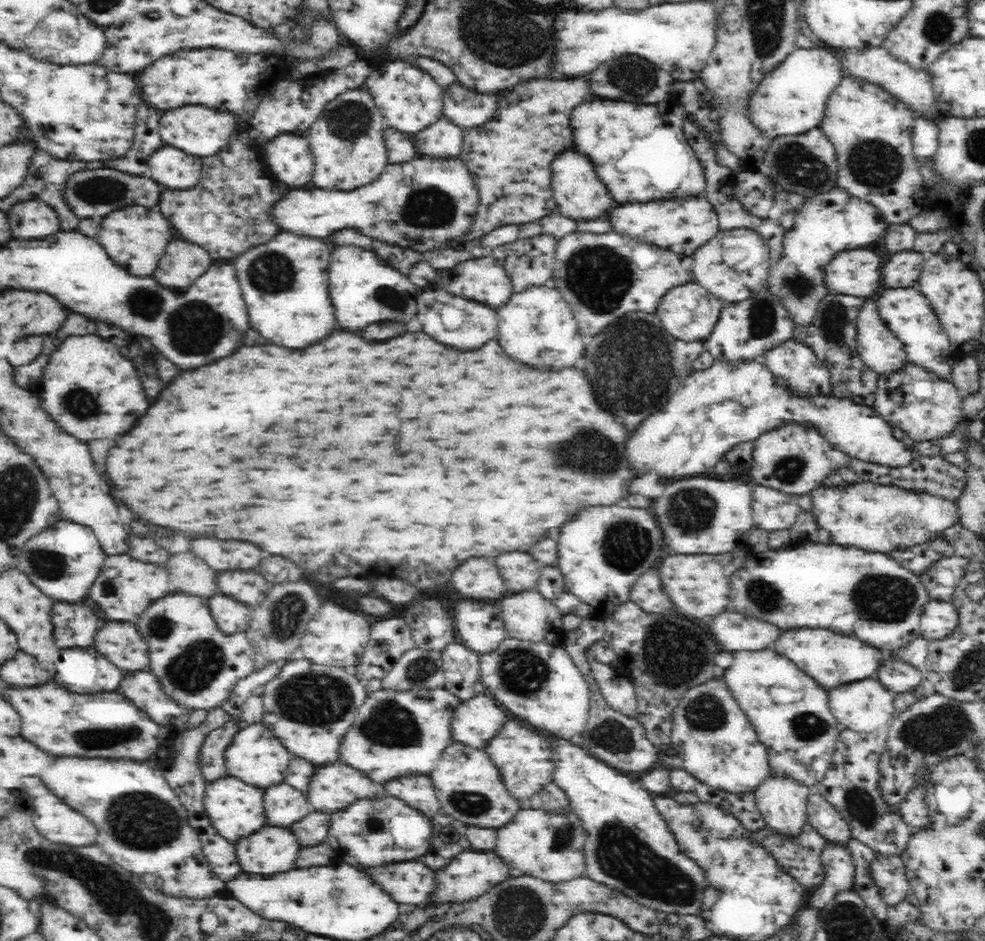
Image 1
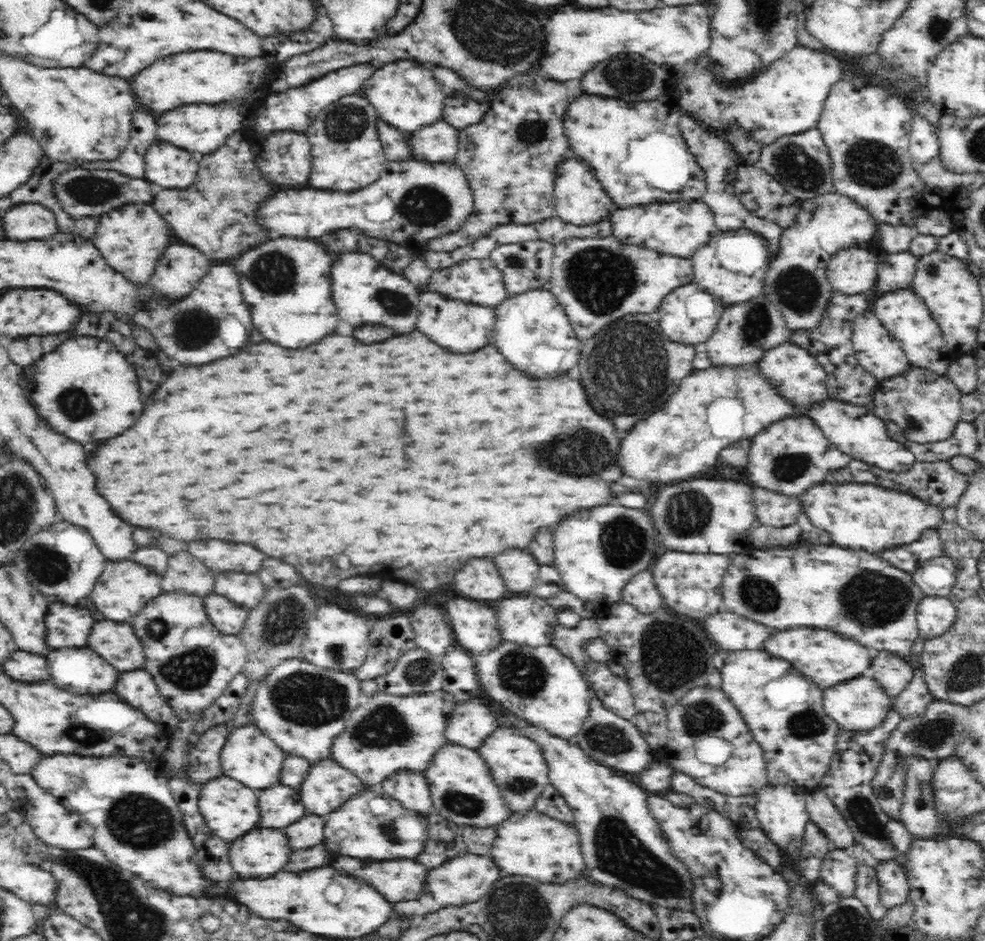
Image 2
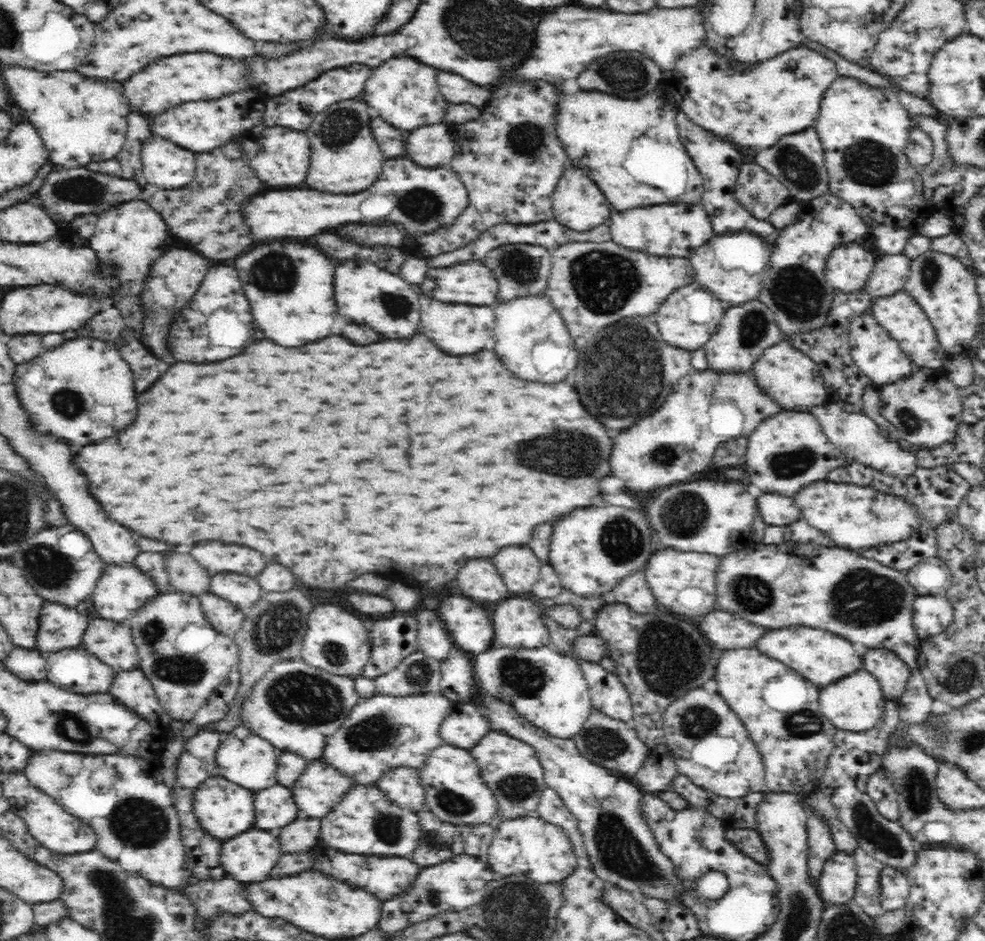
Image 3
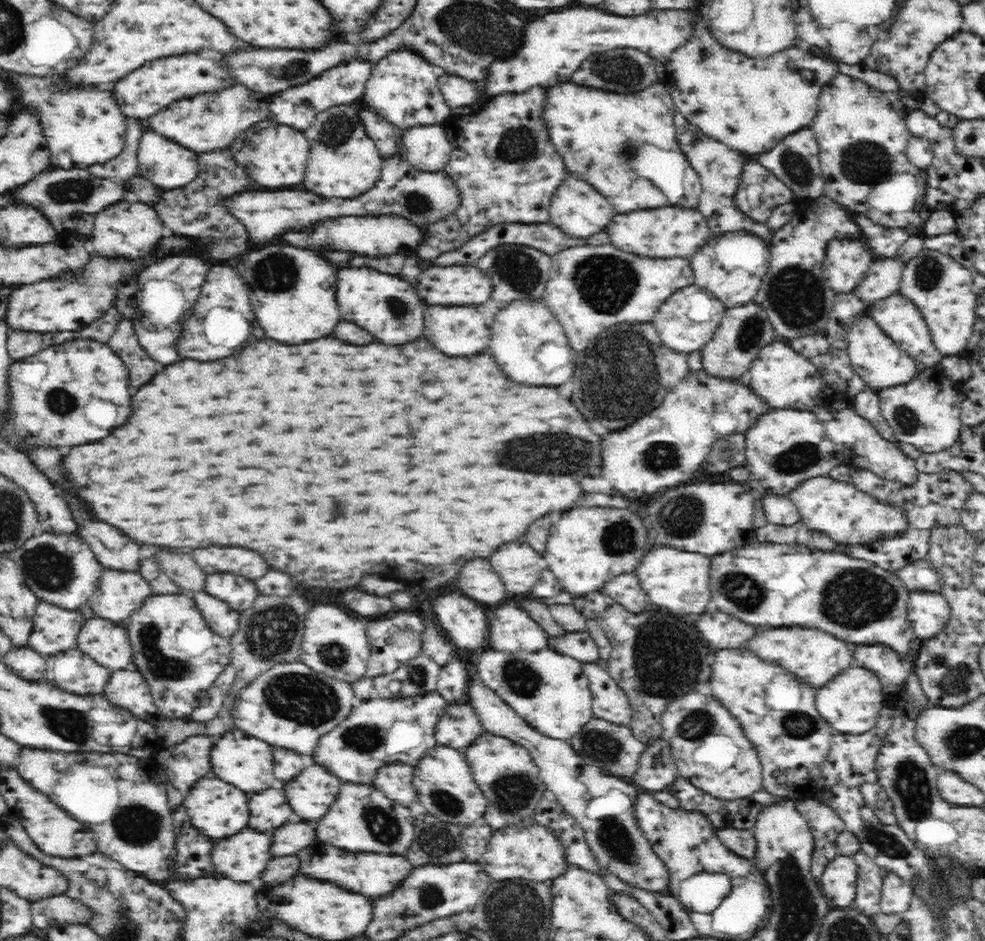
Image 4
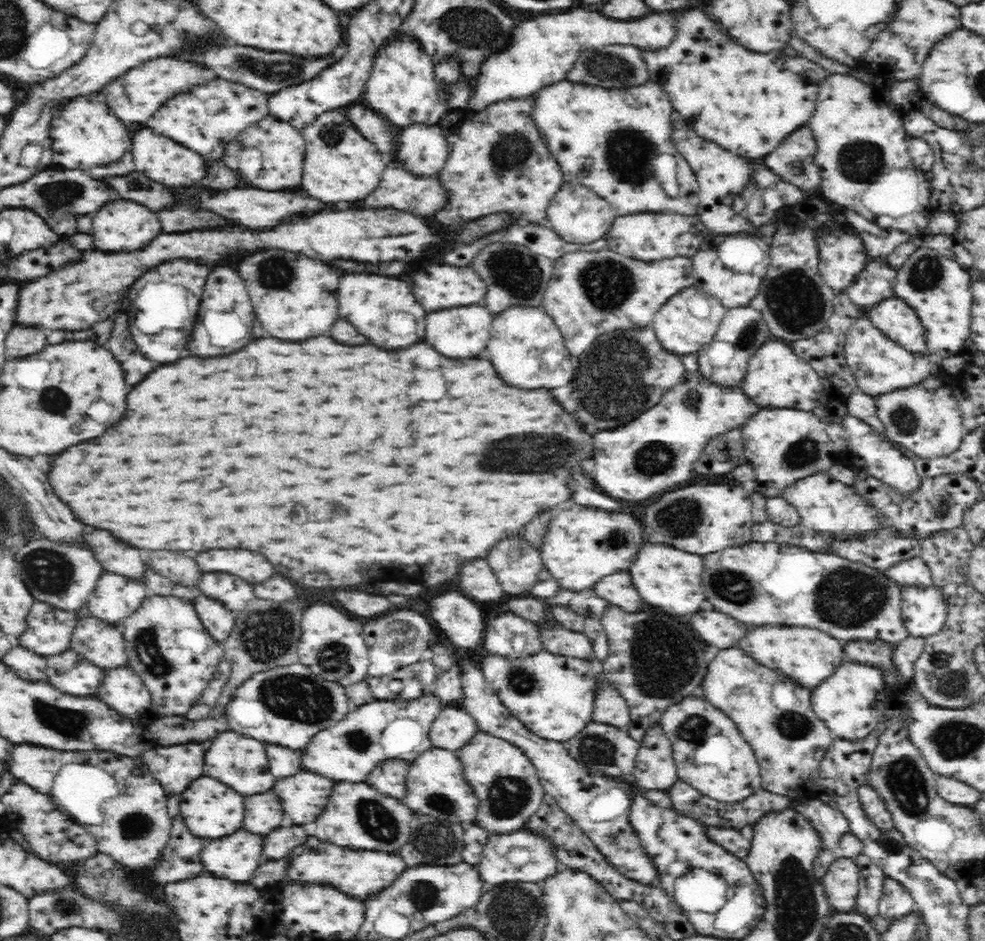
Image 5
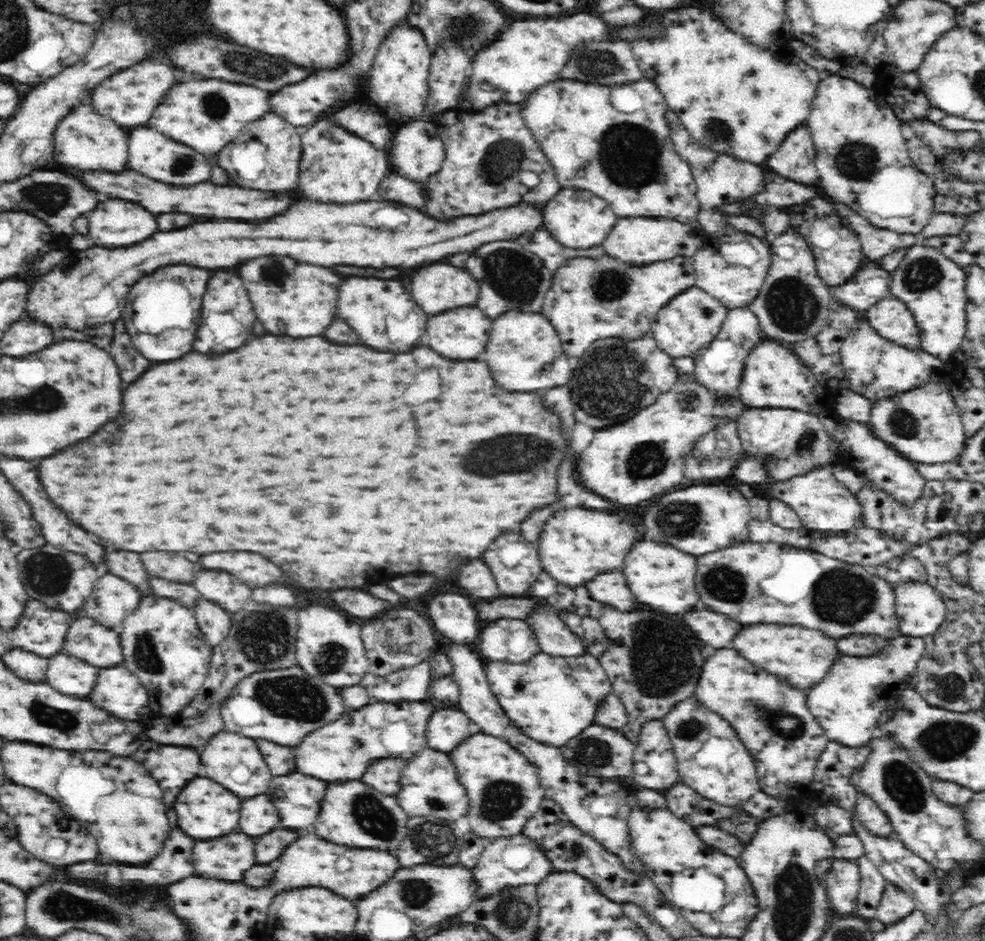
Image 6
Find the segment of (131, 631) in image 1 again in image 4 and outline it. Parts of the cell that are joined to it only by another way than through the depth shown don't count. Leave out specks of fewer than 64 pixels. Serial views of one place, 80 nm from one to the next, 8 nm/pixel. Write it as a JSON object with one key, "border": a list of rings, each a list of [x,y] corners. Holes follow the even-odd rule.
{"border":[[[100,617],[85,622],[78,636],[78,648],[110,670],[136,670],[130,642],[127,628]]]}

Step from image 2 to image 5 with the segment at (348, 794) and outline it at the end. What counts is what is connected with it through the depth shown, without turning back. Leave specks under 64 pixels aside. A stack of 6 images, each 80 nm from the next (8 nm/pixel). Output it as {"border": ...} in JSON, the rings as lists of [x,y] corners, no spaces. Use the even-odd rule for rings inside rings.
{"border":[[[304,770],[292,778],[278,780],[276,788],[282,806],[292,816],[294,824],[314,822],[330,802],[336,781],[312,770]]]}

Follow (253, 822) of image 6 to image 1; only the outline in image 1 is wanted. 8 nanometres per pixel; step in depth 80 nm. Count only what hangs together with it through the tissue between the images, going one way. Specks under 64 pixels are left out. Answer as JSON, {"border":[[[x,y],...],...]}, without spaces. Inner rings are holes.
{"border":[[[282,782],[266,790],[266,812],[270,814],[268,824],[272,826],[292,826],[312,812],[306,794]]]}

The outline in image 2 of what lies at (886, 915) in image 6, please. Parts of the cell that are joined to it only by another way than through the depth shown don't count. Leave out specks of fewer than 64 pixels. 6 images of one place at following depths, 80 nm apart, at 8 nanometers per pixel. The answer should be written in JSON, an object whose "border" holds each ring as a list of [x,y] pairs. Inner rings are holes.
{"border":[[[885,860],[875,865],[881,900],[886,908],[898,907],[906,902],[910,885],[905,868],[897,860]]]}

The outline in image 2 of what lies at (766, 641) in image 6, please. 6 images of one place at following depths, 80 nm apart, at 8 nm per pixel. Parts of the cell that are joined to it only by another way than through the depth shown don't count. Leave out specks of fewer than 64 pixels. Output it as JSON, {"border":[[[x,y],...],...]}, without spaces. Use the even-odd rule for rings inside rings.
{"border":[[[784,630],[773,634],[774,638],[770,642],[766,642],[766,650],[772,652],[778,658],[788,660],[790,664],[794,664],[802,674],[806,674],[815,684],[824,692],[828,688],[858,678],[866,673],[866,670],[873,666],[872,662],[876,656],[874,650],[866,648],[862,644],[858,644],[856,640],[844,638],[840,634],[828,632],[828,630]]]}

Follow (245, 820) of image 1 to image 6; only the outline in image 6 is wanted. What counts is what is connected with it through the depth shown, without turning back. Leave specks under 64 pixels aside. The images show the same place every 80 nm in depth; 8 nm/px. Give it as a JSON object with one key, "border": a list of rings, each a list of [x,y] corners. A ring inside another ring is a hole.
{"border":[[[194,778],[194,780],[190,780],[190,786],[186,786],[186,790],[182,790],[182,794],[176,800],[178,824],[192,838],[198,838],[198,840],[220,838],[220,836],[226,836],[226,834],[238,830],[240,804],[242,804],[242,800],[234,792],[226,790],[222,784],[218,784],[210,778]]]}

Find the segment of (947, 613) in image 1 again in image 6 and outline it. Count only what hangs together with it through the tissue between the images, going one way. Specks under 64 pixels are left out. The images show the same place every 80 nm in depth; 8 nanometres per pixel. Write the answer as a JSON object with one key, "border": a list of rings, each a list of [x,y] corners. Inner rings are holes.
{"border":[[[927,582],[894,584],[897,613],[904,636],[930,637],[938,633],[947,614],[942,595]]]}

